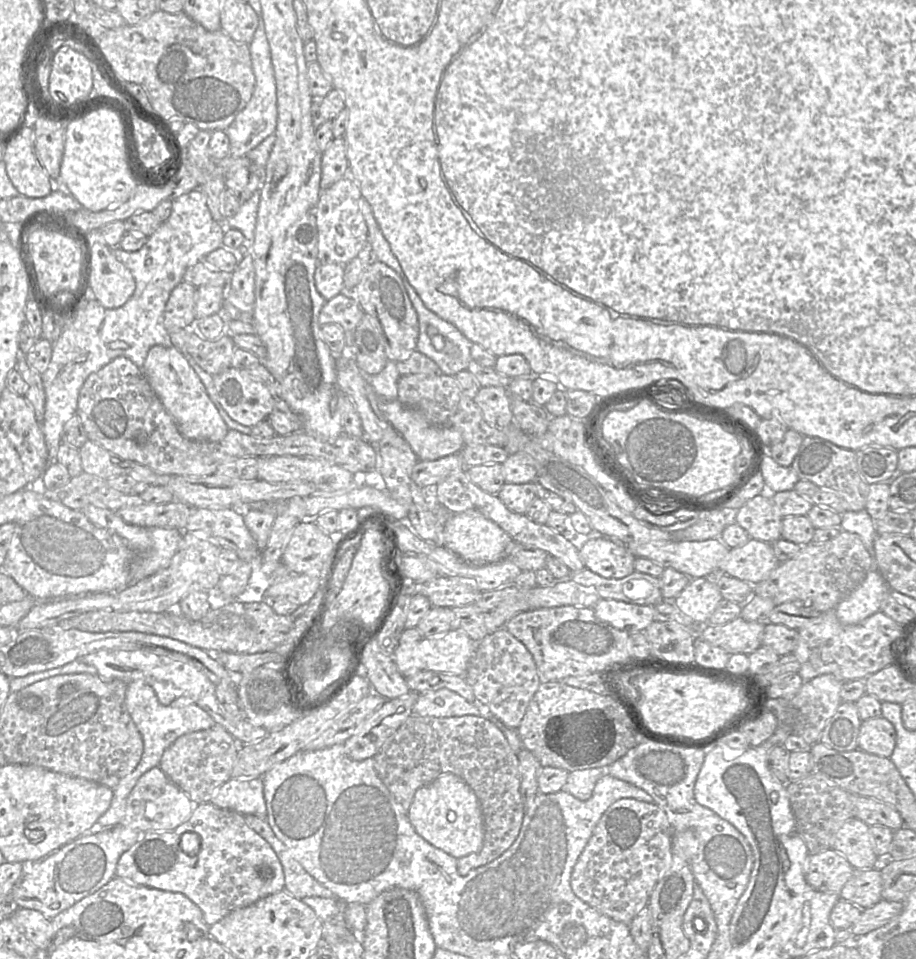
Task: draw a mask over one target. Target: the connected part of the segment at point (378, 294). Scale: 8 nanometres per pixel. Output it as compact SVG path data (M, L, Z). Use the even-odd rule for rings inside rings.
M374 259L351 294L366 313L379 321L385 338L388 361L397 362L407 359L416 350L420 332L419 321L403 281L396 271Z

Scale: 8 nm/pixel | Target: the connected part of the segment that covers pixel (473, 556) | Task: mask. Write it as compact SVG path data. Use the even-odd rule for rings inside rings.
M477 510L448 515L441 534L441 545L473 565L485 565L499 561L505 555L511 537L496 523Z

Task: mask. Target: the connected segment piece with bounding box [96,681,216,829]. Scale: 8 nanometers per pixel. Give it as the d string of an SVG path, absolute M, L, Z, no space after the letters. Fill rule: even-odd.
M133 681L127 684L125 694L127 711L143 740L143 754L136 768L115 786L108 810L98 819L97 829L120 825L125 815L126 800L139 778L150 769L157 767L164 751L179 737L212 728L216 723L210 715L187 697L179 697L169 705L159 702L154 690L147 683Z

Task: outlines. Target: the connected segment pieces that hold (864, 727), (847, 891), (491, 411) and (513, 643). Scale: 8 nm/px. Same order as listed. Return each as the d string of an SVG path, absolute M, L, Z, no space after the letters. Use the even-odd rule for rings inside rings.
M885 718L862 721L858 737L858 749L883 758L890 758L896 744L894 726Z
M879 869L855 870L839 893L839 899L867 909L882 899L883 881Z
M480 387L473 400L489 425L504 428L512 424L513 414L507 387Z
M505 627L486 635L476 644L464 678L475 698L506 726L515 730L541 684L531 653Z

